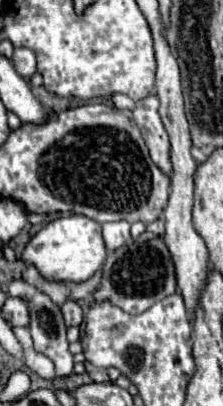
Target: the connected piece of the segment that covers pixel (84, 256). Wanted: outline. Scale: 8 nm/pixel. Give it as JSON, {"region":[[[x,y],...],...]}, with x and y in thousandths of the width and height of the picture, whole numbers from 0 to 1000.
{"region":[[[381,530],[265,534],[211,549],[175,574],[148,579],[112,613],[112,643],[148,648],[202,687],[363,697],[426,677],[480,633],[480,608],[453,579],[453,554]]]}

